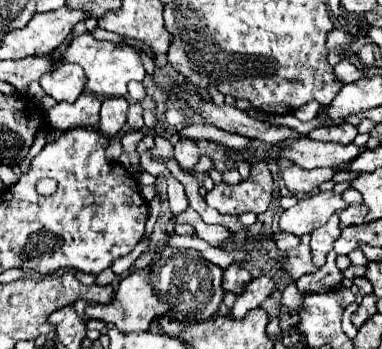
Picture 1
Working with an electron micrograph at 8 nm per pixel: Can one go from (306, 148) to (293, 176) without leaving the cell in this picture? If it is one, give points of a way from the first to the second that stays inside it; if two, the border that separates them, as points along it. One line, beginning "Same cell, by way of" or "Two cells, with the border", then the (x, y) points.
Two cells, with the border (288, 163), (299, 165), (300, 167), (309, 170), (322, 167), (331, 167), (337, 170)

